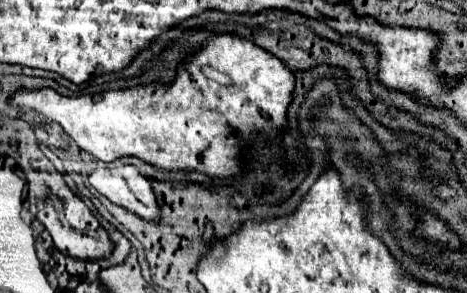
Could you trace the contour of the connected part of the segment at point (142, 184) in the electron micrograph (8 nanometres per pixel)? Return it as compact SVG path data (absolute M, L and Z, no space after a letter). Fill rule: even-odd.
M123 166L115 174L91 174L91 186L107 196L113 204L125 206L145 220L157 220L159 208L149 180L135 172L133 166Z

